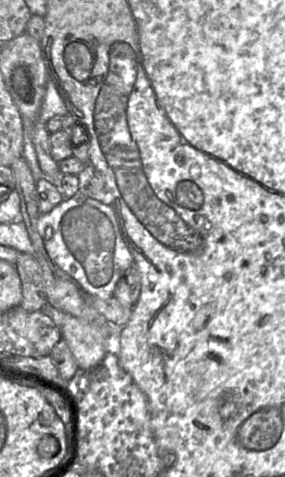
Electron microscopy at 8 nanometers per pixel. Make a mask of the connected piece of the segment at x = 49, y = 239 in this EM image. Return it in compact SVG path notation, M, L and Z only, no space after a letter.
M79 191L73 197L64 199L50 212L40 214L37 230L52 261L73 278L89 297L112 297L119 279L134 263L133 255L122 236L112 205L105 205Z

